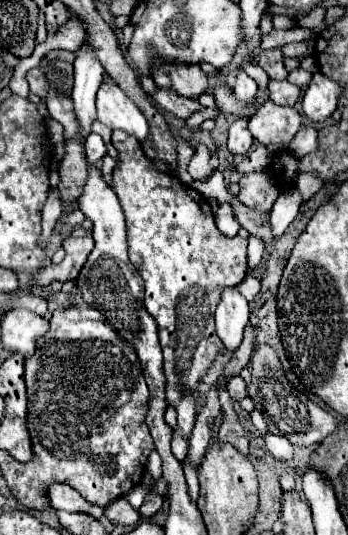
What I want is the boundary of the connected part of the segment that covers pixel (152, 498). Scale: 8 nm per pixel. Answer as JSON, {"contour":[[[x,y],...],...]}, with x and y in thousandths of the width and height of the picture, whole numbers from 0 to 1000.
{"contour":[[[425,918],[414,929],[414,944],[402,948],[402,963],[408,966],[437,966],[460,948],[466,948],[466,929],[448,918]]]}

